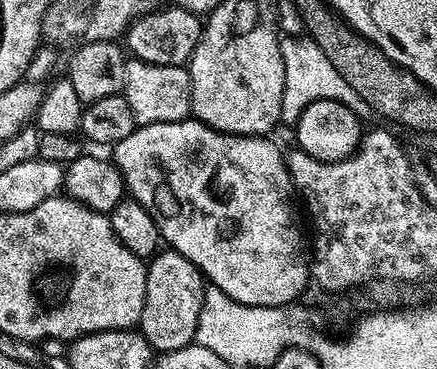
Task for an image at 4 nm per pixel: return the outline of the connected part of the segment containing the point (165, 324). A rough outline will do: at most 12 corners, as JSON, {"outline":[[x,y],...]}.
{"outline":[[162,250],[149,261],[140,333],[155,353],[194,343],[204,277]]}

